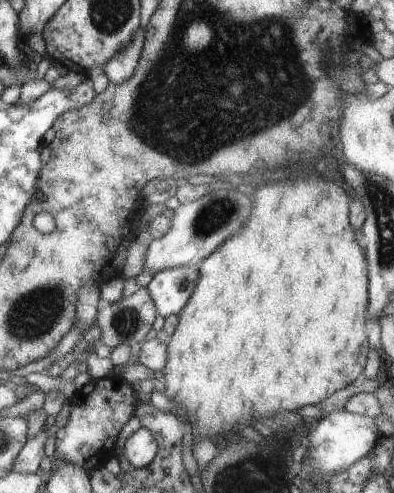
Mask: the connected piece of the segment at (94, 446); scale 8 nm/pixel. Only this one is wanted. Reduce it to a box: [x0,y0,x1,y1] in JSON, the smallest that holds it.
[51,376,138,474]

